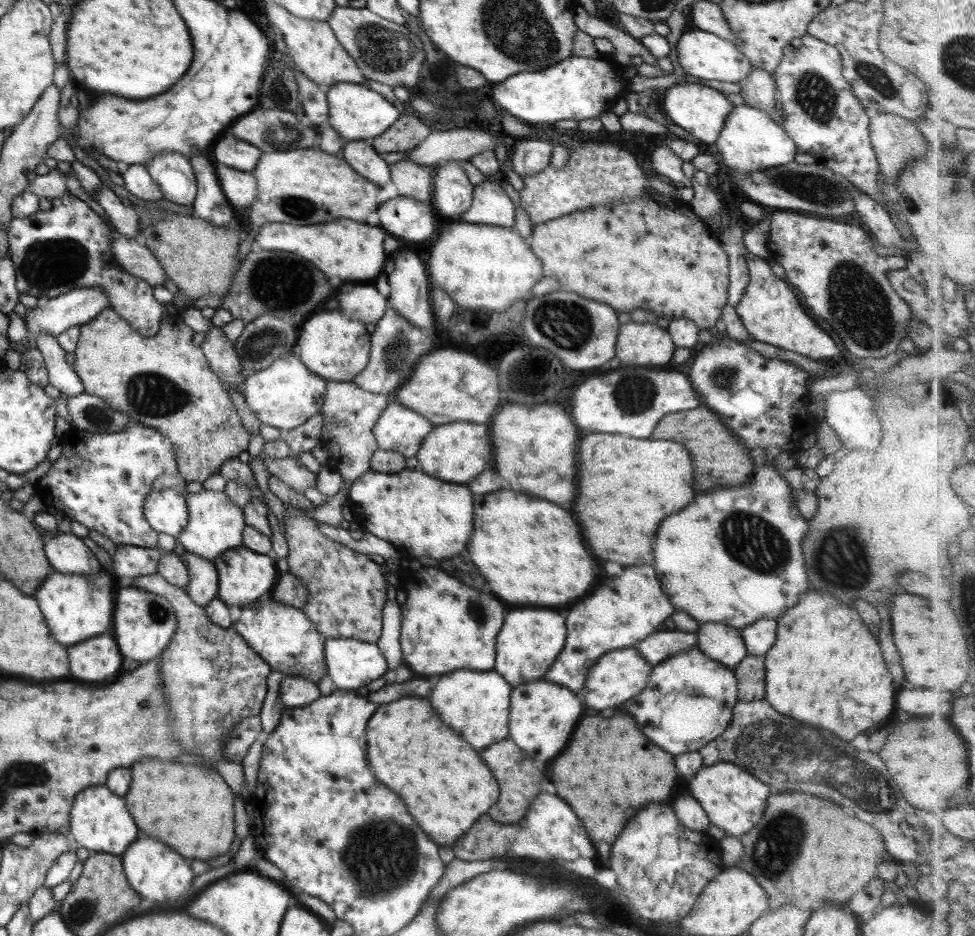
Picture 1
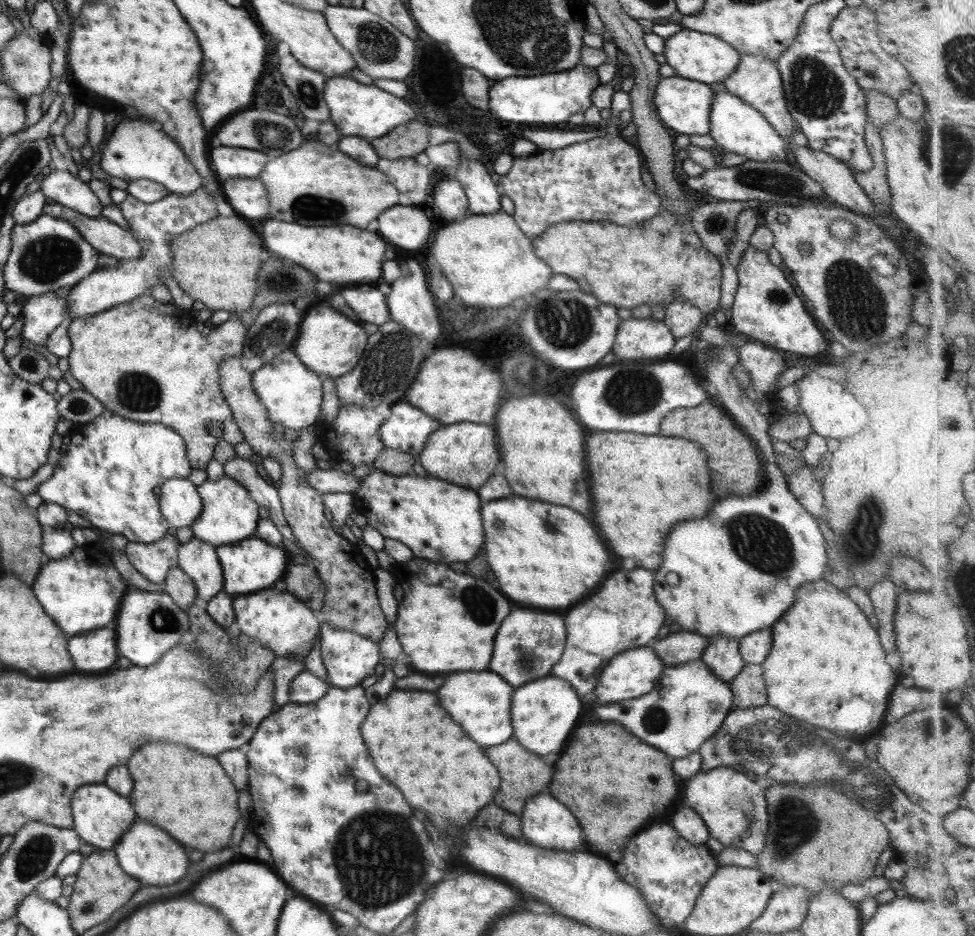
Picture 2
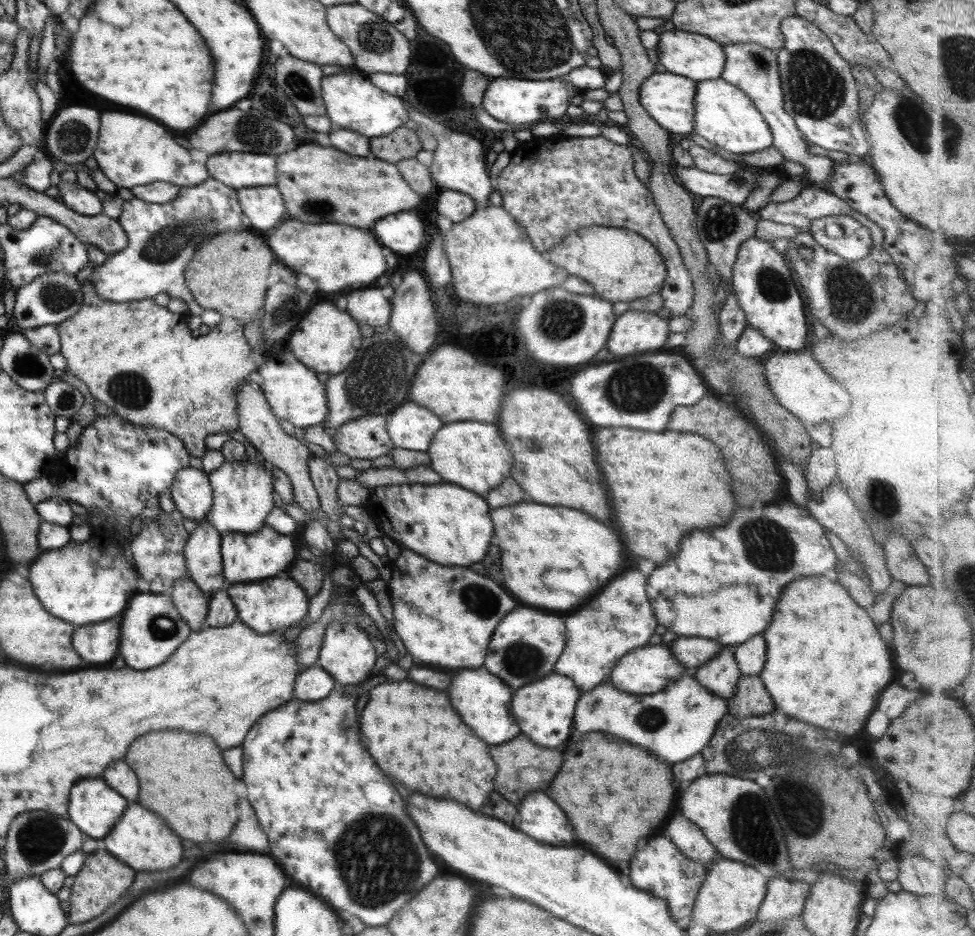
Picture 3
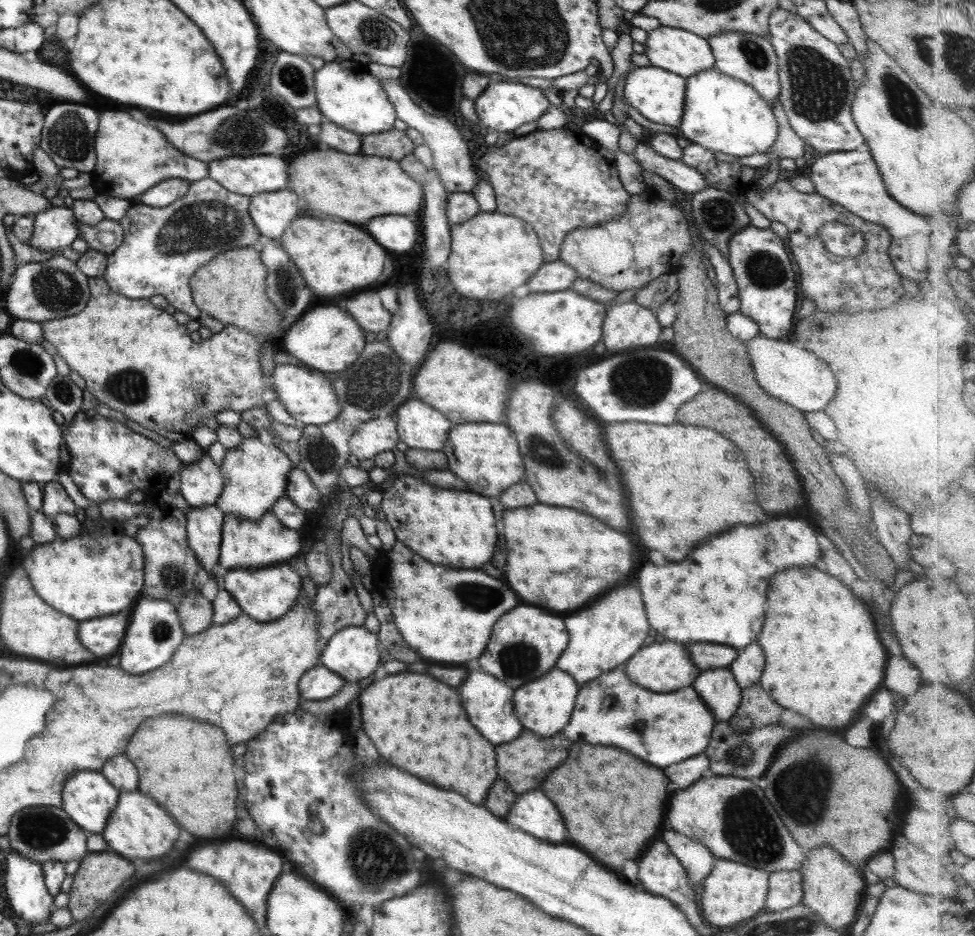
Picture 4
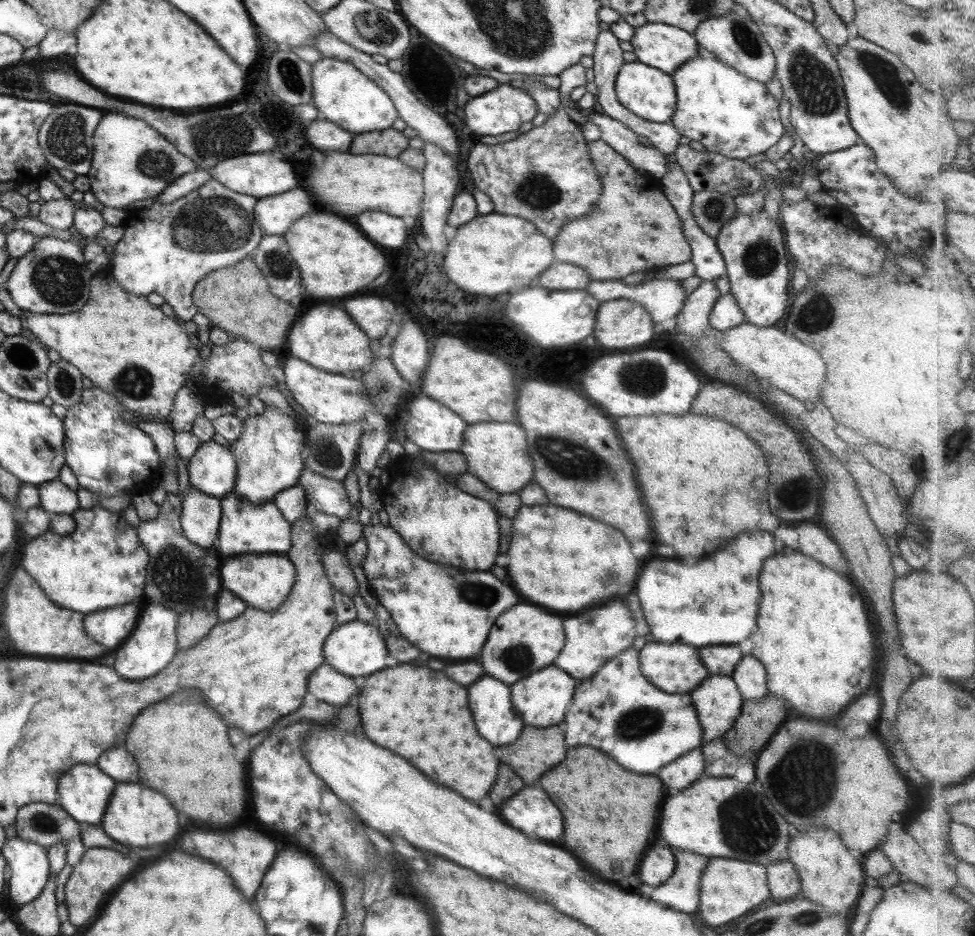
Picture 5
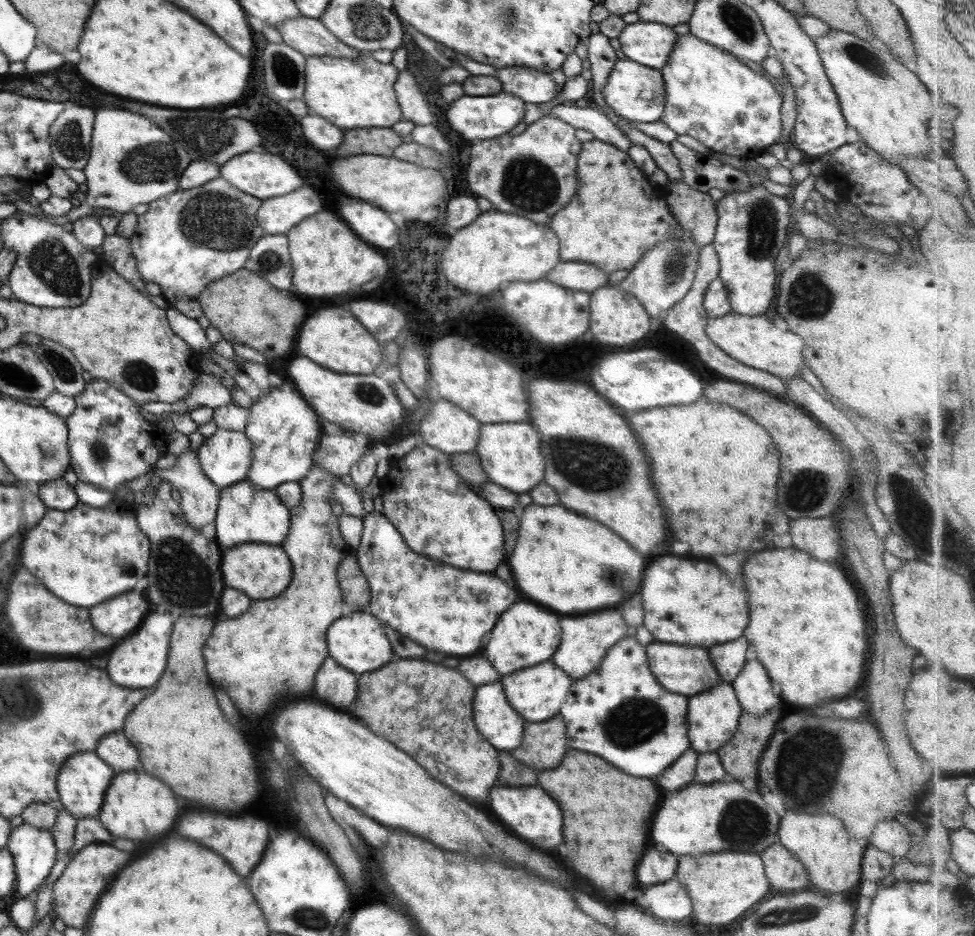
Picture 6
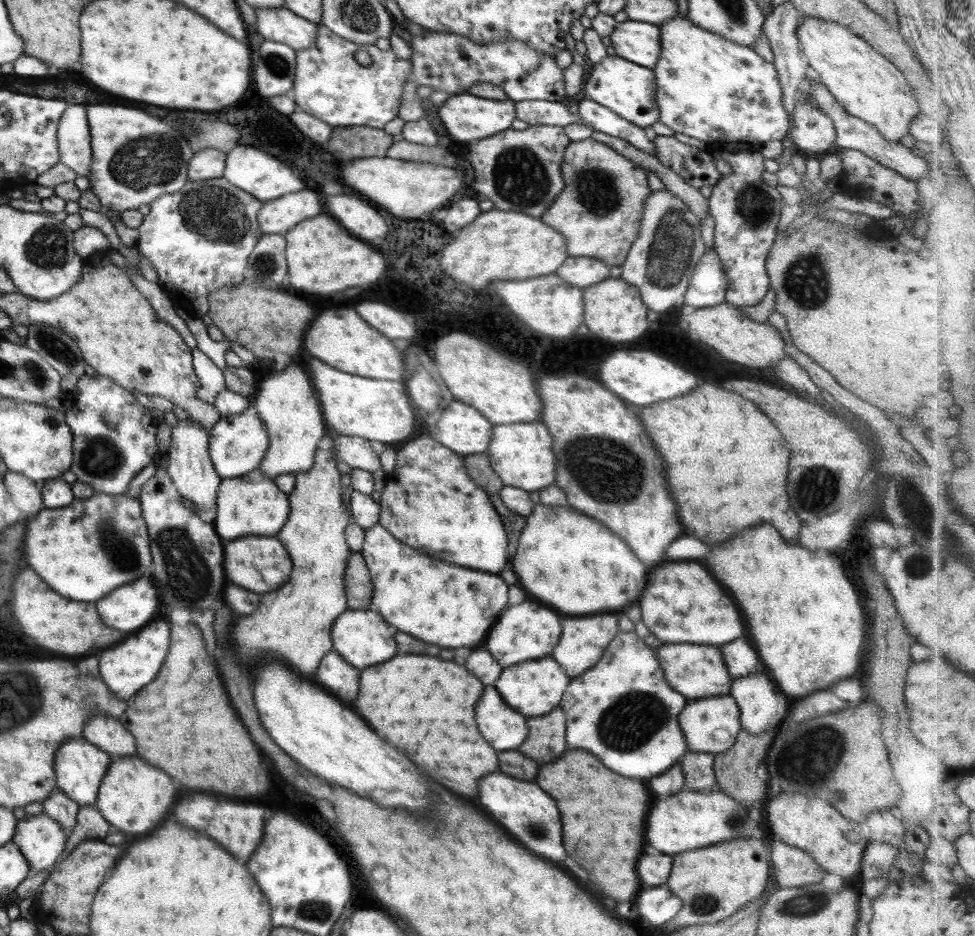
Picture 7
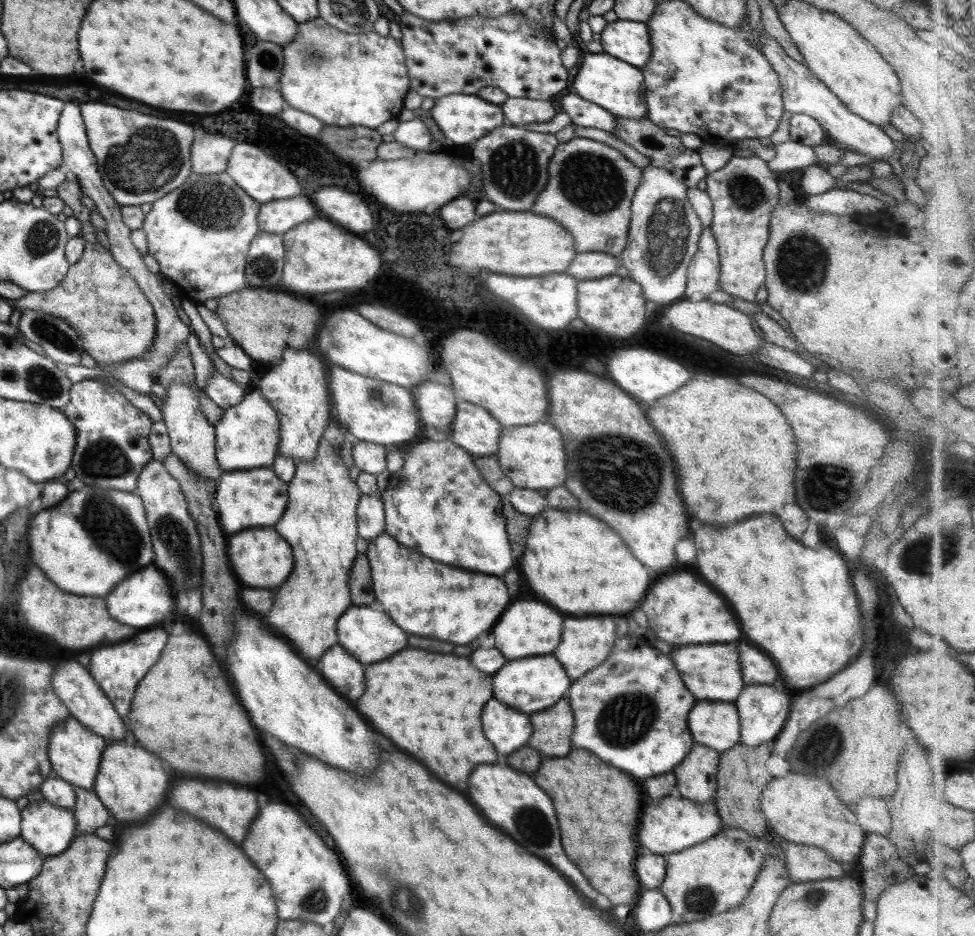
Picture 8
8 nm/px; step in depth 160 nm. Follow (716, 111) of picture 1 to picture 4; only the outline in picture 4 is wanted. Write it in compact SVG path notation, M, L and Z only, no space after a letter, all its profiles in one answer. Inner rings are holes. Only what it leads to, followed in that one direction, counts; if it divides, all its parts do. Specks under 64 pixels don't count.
M648 65L644 67L634 66L624 76L623 99L628 106L636 110L655 124L667 124L677 127L683 114L683 98L685 96L685 79L677 74L655 68Z

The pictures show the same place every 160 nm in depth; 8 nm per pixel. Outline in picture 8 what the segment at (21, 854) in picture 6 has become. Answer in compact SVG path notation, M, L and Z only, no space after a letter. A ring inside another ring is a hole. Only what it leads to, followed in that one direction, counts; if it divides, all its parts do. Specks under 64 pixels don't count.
M45 799L28 802L22 809L20 837L44 854L61 854L77 834L73 809L55 806Z

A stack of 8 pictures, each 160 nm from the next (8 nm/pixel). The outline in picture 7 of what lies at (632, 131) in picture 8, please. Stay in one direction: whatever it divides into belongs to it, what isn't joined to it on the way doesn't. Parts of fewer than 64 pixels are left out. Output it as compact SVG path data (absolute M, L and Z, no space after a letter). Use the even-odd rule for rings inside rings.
M649 135L655 158L669 168L685 184L693 187L713 186L721 177L715 169L713 156L696 147L686 145L675 137Z

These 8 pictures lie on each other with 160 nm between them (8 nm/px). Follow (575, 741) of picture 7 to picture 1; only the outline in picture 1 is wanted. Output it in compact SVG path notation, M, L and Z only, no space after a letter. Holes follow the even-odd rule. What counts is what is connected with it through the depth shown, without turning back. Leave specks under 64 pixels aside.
M693 647L689 651L672 655L671 658L653 666L641 695L622 702L617 710L631 714L637 726L641 728L641 732L649 740L653 740L655 746L659 746L661 750L676 757L699 750L701 746L717 738L727 728L731 720L733 705L738 701L736 696L736 680L732 669L727 669L707 658L696 647Z

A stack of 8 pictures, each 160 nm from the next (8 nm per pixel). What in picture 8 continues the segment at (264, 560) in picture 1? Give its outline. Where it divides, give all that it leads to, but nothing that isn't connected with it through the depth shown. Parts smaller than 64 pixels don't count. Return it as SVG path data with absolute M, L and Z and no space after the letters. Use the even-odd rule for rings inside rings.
M271 467L242 471L221 471L216 482L215 502L219 528L223 532L273 527L287 506L288 483L279 480Z

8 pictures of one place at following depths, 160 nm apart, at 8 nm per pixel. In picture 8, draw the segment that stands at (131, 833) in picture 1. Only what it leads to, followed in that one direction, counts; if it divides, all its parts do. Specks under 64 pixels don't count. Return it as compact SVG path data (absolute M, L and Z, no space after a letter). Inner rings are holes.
M71 715L53 725L50 728L48 737L48 745L46 746L48 767L53 769L57 777L61 777L71 786L91 790L94 786L101 753L107 743L104 738L88 731L85 726L76 721Z

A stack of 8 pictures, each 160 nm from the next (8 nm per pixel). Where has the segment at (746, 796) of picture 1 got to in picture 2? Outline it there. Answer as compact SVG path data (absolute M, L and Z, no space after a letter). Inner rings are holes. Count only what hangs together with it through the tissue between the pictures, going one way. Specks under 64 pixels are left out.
M725 766L699 771L685 784L684 805L695 811L707 827L708 836L723 847L734 846L754 857L766 845L769 817L763 785Z

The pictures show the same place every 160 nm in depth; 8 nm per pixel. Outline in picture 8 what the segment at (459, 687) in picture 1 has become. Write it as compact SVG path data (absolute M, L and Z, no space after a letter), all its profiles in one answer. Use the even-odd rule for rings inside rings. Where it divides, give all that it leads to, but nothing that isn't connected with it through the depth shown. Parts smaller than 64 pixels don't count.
M493 698L483 706L481 724L485 738L493 744L495 752L503 756L525 746L532 734L528 715L519 714Z

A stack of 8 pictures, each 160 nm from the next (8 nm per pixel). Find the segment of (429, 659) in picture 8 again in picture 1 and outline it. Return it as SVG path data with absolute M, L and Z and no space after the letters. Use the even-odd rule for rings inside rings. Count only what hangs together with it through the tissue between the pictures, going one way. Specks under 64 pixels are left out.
M399 698L377 706L365 725L367 762L373 776L393 790L419 828L437 846L451 846L479 814L498 799L499 787L479 754L439 722L431 704L421 698Z

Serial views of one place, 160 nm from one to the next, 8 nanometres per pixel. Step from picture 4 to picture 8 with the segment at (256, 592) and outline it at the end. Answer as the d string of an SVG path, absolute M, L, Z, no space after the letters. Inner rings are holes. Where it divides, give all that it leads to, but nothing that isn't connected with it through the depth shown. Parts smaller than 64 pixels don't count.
M273 527L246 529L233 534L227 542L227 554L230 569L239 582L239 586L249 589L273 588L283 584L293 569L292 548L275 532Z

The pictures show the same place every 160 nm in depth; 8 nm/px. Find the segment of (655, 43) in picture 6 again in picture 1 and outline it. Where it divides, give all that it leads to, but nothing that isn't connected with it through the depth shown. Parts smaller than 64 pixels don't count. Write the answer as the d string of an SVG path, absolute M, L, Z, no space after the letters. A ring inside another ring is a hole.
M698 29L681 34L675 44L675 52L677 64L689 77L695 76L701 80L719 80L719 82L739 82L751 72L749 61L737 51L735 44Z

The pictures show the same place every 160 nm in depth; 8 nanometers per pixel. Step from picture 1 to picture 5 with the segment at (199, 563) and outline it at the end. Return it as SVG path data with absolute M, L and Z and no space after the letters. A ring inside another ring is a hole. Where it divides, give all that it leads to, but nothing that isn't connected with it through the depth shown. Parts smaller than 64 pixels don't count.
M187 485L180 508L180 527L185 538L195 546L212 548L219 530L220 499Z

